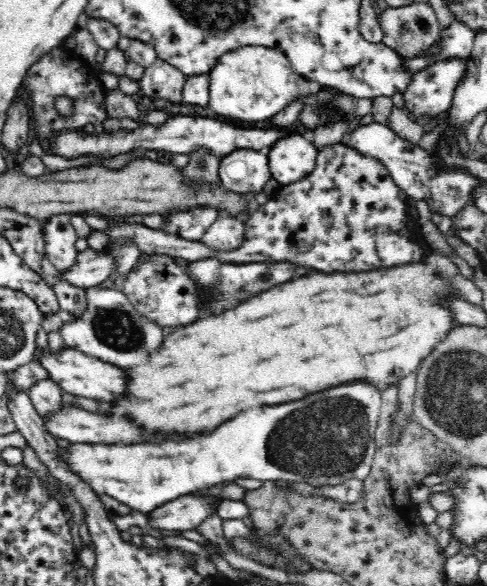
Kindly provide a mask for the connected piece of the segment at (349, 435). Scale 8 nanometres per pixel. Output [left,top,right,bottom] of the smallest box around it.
[61,379,382,514]

